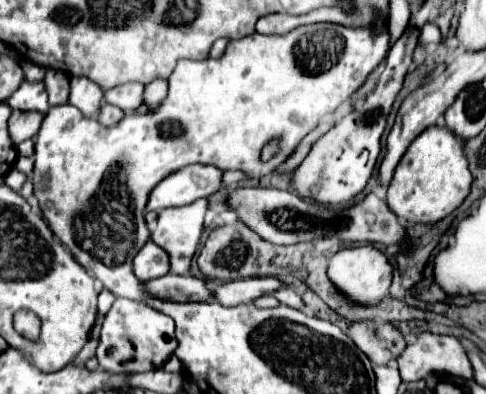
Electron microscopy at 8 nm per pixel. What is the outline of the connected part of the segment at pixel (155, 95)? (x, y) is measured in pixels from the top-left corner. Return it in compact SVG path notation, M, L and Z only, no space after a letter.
M155 79L145 85L143 103L147 105L149 111L155 111L159 107L159 103L163 103L165 97L167 97L167 81L165 79Z

